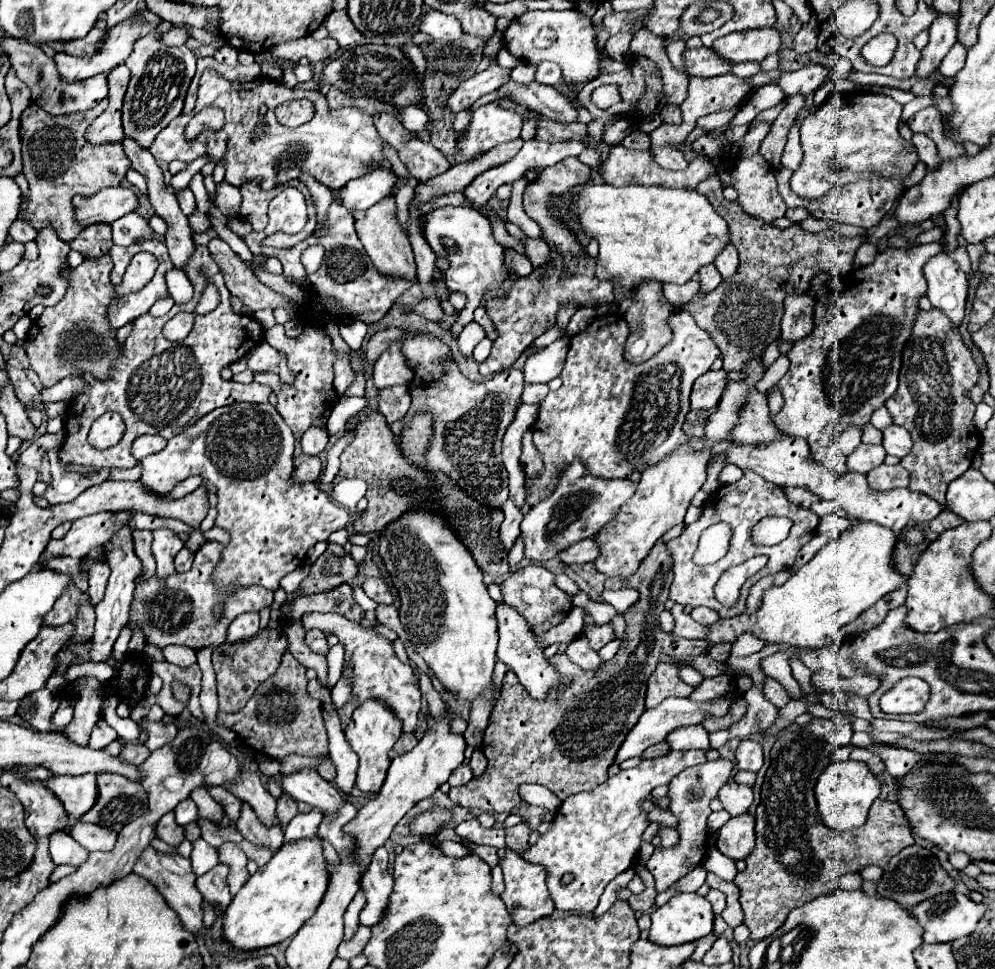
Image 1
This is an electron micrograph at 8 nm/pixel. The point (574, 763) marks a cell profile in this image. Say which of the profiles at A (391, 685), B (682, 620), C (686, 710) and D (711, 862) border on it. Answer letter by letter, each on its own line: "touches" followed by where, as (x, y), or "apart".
A: apart
B: touches (687, 638)
C: touches (627, 733)
D: apart

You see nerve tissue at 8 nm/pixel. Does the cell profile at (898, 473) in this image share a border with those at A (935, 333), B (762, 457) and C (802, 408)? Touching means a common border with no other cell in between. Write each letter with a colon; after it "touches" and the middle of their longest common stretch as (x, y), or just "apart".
A: touches (908, 473)
B: touches (881, 489)
C: apart

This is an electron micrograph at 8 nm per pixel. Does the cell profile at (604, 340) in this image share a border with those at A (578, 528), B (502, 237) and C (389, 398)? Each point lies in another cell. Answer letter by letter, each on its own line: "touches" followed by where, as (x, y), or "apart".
A: touches (587, 466)
B: apart
C: apart

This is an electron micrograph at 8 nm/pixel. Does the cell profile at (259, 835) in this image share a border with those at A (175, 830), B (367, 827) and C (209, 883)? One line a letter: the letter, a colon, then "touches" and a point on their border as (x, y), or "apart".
A: apart
B: apart
C: apart

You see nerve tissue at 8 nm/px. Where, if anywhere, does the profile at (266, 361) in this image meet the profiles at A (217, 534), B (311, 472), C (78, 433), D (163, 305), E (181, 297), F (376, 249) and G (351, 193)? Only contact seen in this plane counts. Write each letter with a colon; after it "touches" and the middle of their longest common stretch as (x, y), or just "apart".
A: apart
B: apart
C: touches (254, 347)
D: apart
E: apart
F: apart
G: apart

